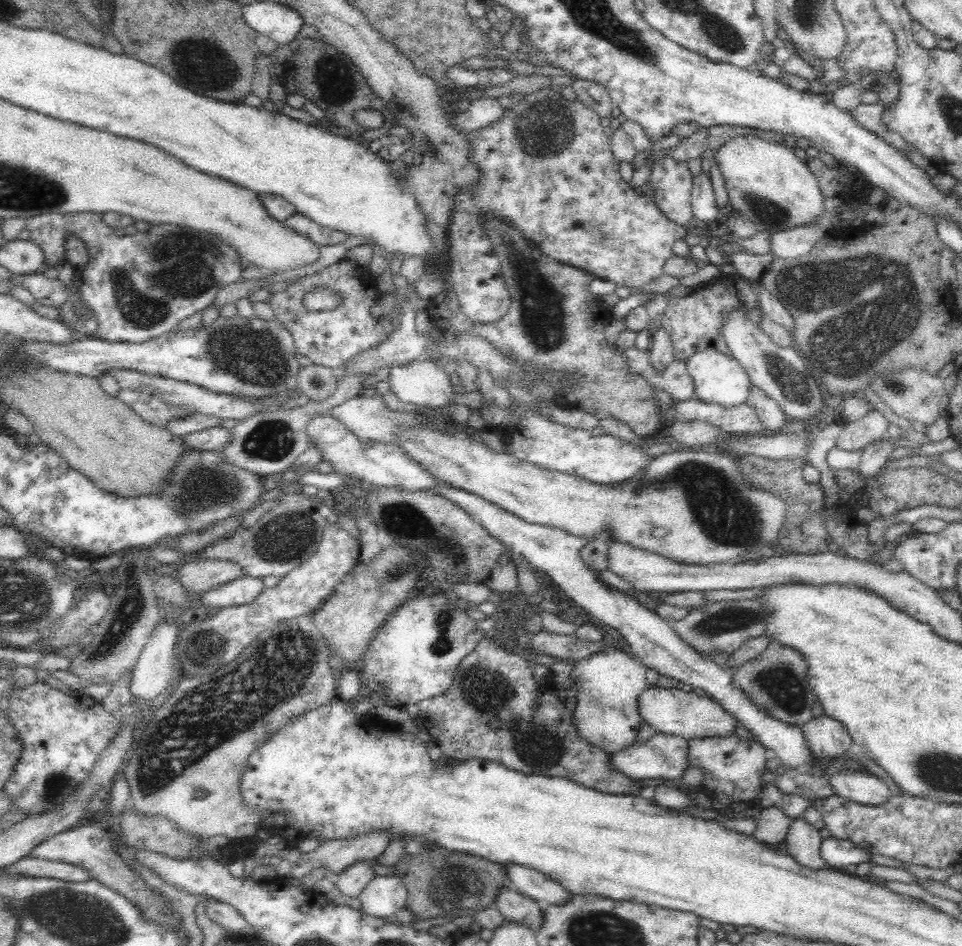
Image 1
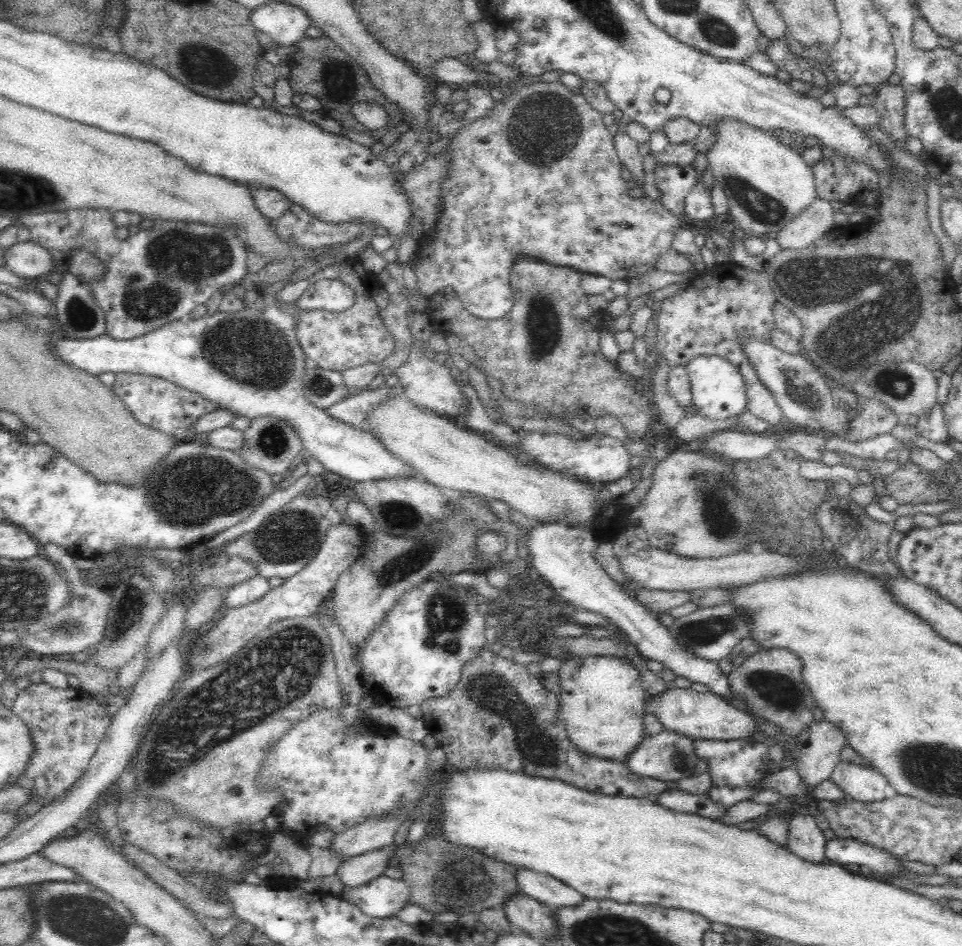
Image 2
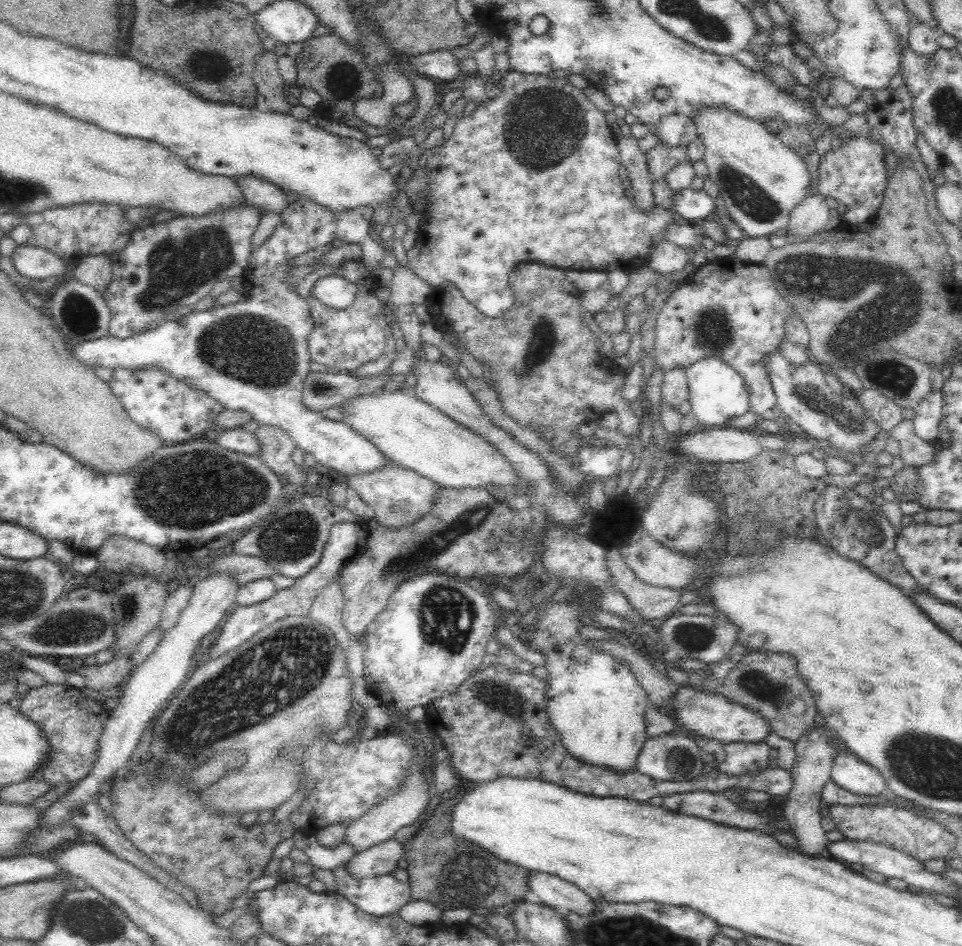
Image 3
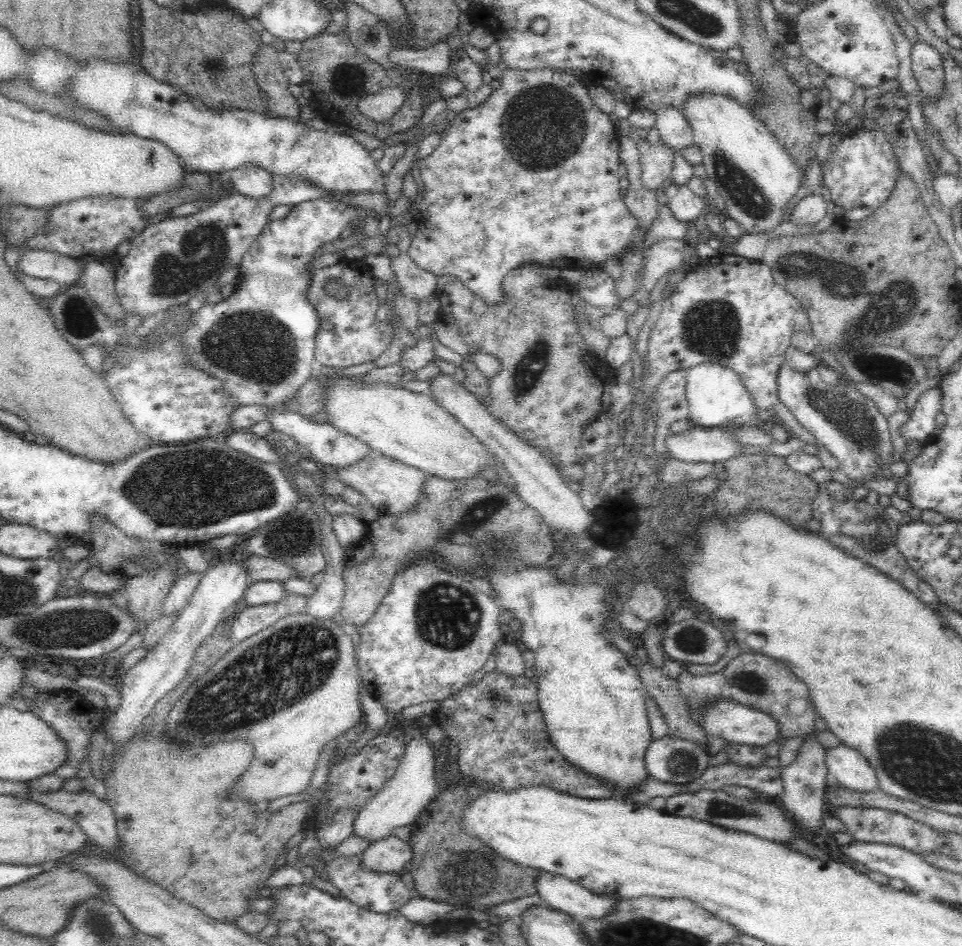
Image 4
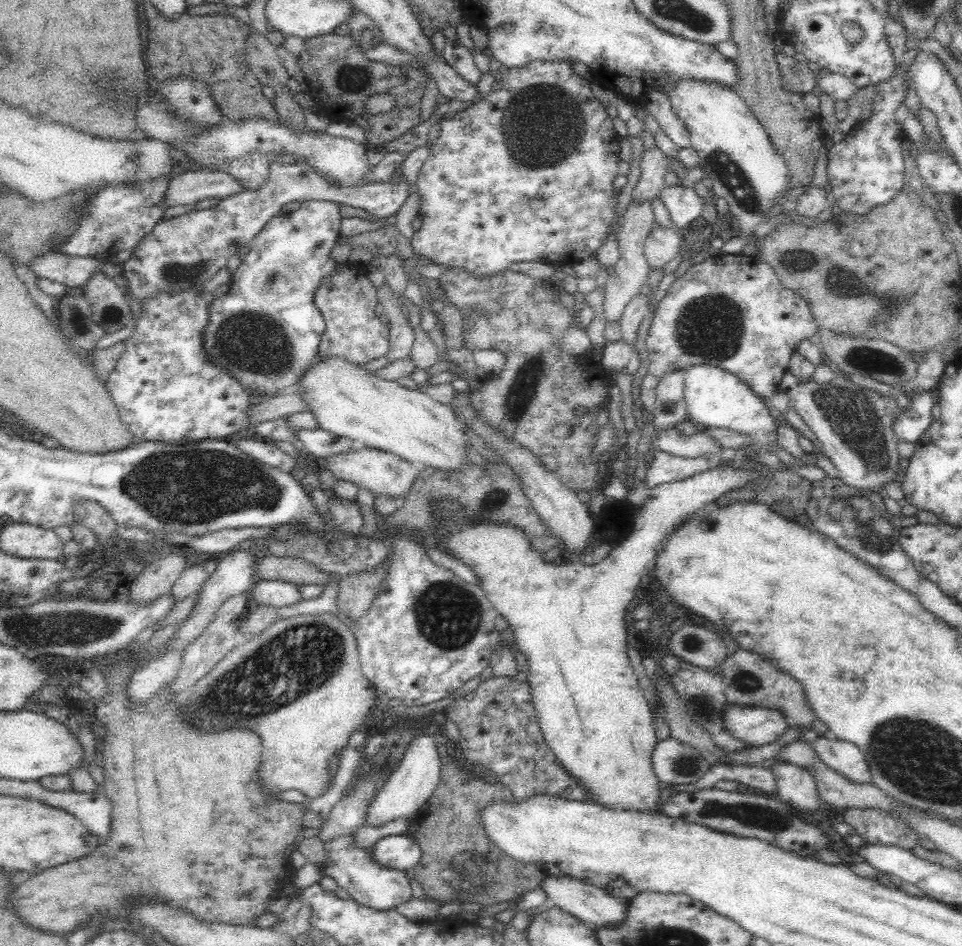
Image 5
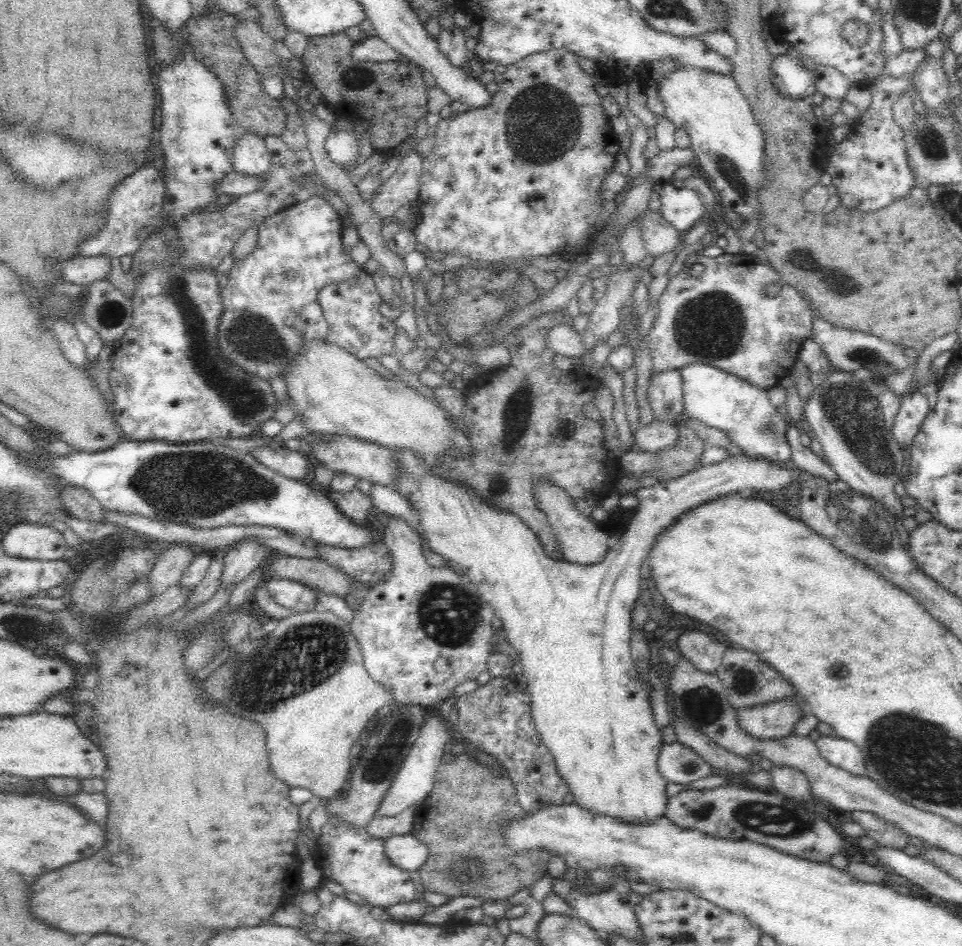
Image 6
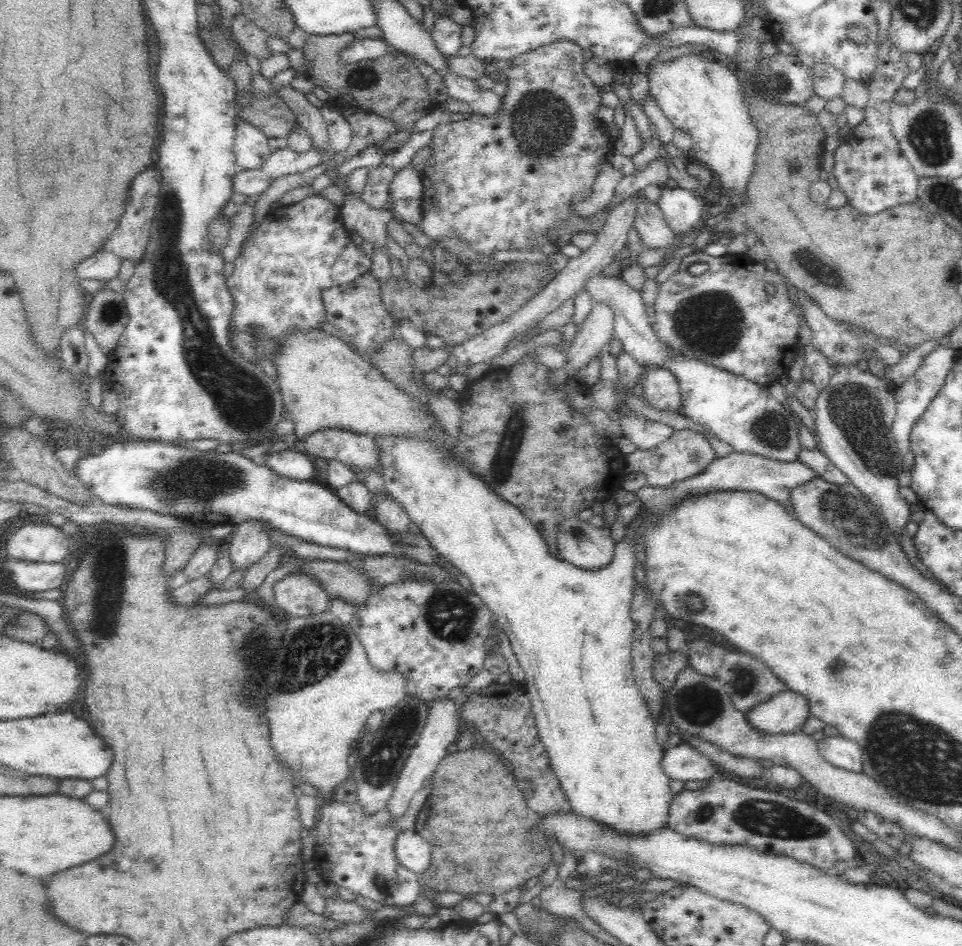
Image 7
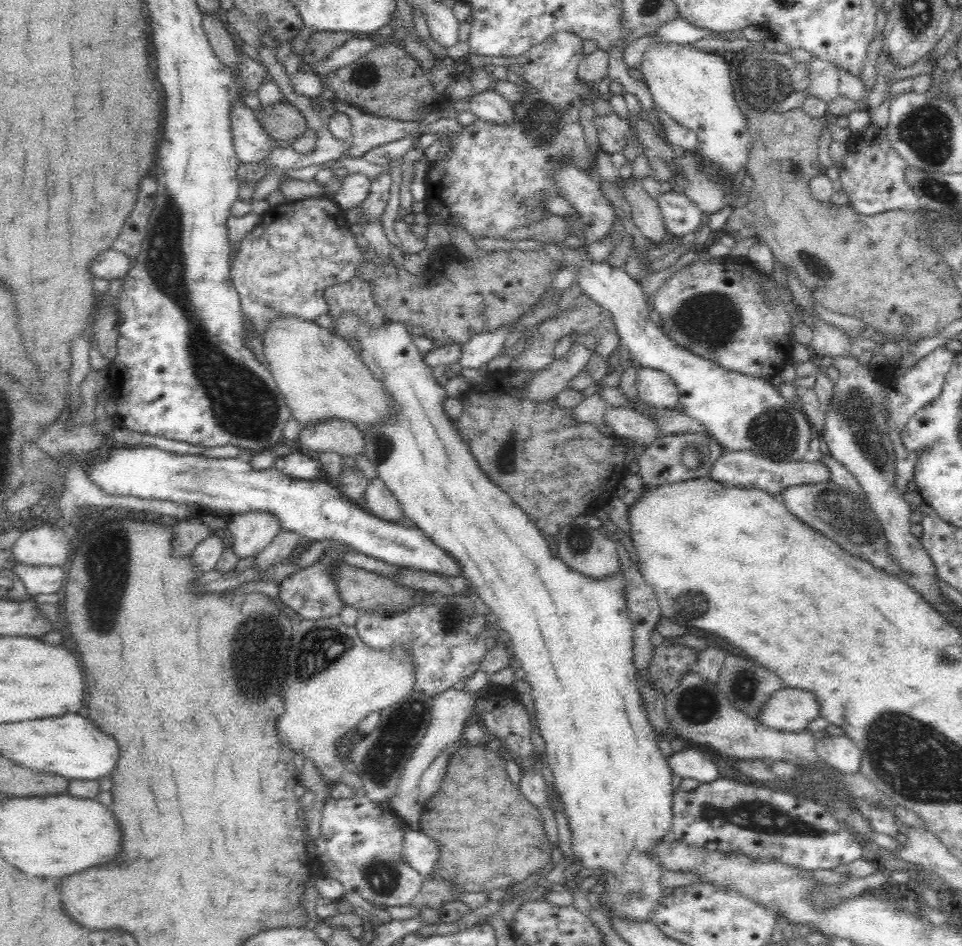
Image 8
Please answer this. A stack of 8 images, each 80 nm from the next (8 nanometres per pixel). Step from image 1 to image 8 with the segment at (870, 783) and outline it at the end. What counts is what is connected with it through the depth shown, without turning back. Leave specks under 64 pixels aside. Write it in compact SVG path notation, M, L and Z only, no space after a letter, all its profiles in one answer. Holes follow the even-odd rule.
M828 736L815 742L816 752L828 766L842 773L856 773L861 768L861 750L846 736Z

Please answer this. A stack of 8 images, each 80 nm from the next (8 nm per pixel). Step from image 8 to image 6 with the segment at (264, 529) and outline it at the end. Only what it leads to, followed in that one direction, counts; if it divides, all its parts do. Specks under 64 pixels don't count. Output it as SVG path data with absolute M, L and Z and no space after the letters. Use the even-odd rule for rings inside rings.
M254 539L238 541L222 553L222 578L219 588L231 590L268 559L269 547Z

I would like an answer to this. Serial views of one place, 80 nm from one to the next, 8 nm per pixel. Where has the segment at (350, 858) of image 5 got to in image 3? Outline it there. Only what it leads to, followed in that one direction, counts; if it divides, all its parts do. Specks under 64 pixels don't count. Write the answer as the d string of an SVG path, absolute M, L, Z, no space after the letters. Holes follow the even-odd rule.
M344 865L331 871L337 882L337 893L369 915L383 917L398 913L411 901L409 884L398 881L392 873L356 879L348 875Z

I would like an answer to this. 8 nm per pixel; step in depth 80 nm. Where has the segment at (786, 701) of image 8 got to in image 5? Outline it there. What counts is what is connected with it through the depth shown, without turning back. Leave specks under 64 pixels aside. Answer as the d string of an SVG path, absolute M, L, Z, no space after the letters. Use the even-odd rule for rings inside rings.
M728 703L723 711L723 722L733 738L750 747L778 741L787 731L782 712L745 705Z

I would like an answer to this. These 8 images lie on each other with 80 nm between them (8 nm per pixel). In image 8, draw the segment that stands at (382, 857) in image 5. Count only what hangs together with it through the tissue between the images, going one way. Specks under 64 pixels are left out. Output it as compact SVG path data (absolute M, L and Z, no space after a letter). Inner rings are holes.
M410 828L404 836L402 859L423 877L430 875L438 858L439 844L419 830Z

